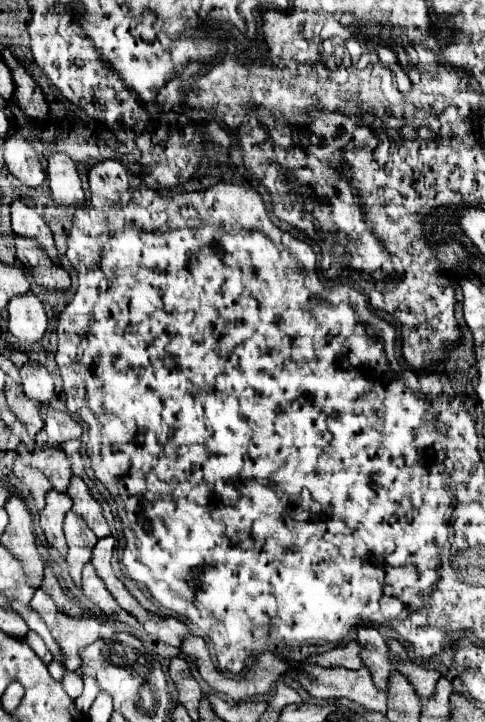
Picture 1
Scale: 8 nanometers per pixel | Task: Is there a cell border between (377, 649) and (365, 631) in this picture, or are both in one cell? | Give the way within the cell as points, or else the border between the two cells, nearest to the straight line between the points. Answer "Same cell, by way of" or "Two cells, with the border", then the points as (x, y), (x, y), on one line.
Same cell, by way of (376, 638)

